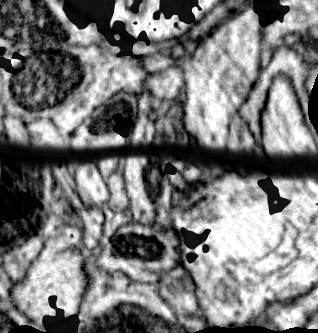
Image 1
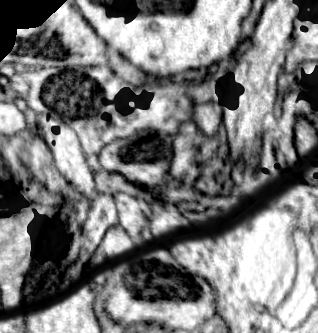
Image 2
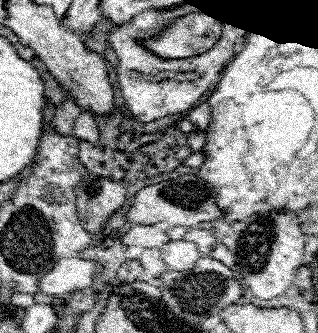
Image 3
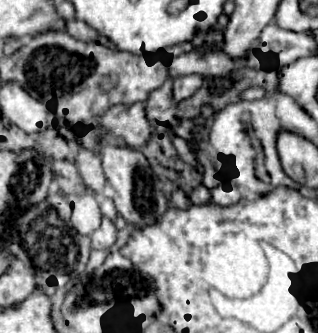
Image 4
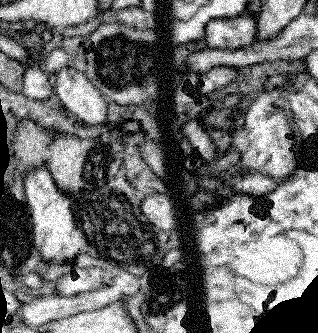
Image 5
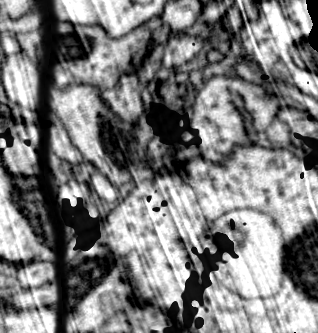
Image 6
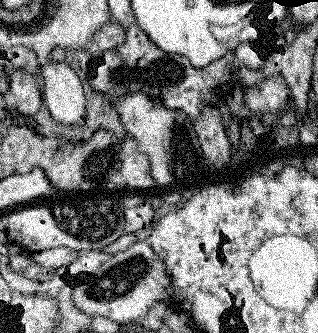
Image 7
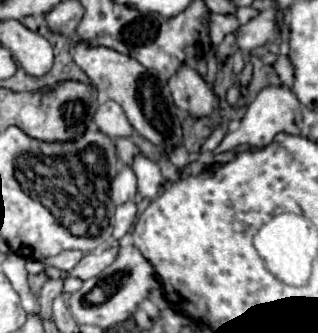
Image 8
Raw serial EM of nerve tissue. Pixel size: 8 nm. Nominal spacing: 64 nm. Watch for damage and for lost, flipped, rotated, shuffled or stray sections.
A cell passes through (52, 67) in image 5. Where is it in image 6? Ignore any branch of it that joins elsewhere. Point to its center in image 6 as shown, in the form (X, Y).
(10, 47)

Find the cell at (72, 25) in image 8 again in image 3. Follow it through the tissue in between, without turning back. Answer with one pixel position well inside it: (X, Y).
(4, 191)

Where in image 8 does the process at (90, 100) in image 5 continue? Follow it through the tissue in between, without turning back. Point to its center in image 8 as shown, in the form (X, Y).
(33, 51)

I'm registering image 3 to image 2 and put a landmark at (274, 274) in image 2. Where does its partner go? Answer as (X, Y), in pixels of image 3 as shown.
(294, 111)

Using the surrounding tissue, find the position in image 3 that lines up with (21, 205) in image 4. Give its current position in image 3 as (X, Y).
(148, 308)

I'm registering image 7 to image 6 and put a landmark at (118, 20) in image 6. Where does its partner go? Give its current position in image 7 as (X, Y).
(198, 54)

